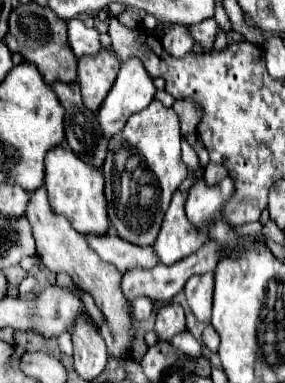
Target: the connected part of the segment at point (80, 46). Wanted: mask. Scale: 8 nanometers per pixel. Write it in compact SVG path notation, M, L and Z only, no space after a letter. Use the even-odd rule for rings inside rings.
M78 18L68 22L68 38L70 38L70 46L78 58L88 56L88 54L98 54L104 48L100 42L98 30L86 26Z

